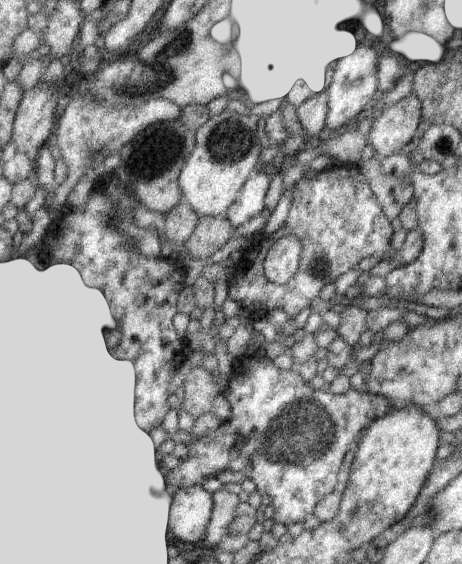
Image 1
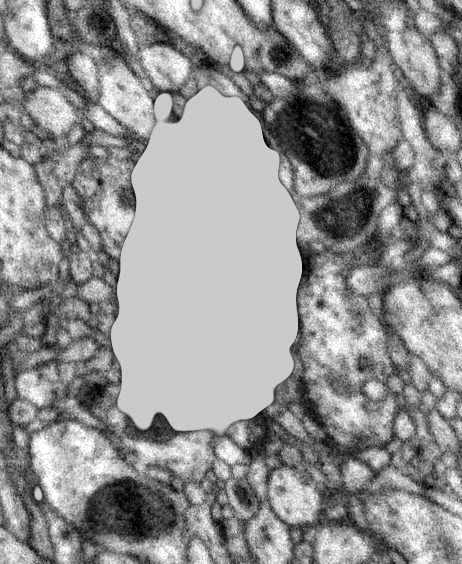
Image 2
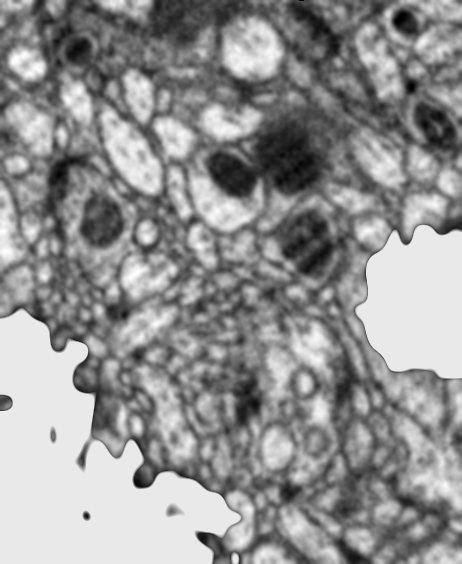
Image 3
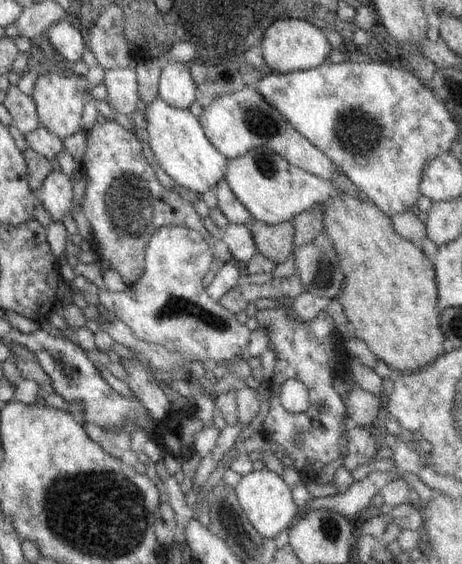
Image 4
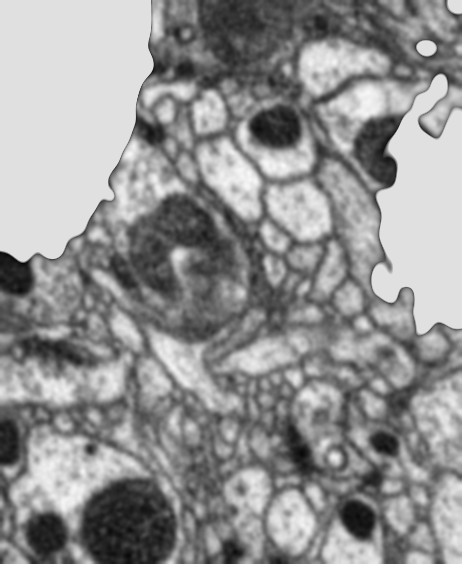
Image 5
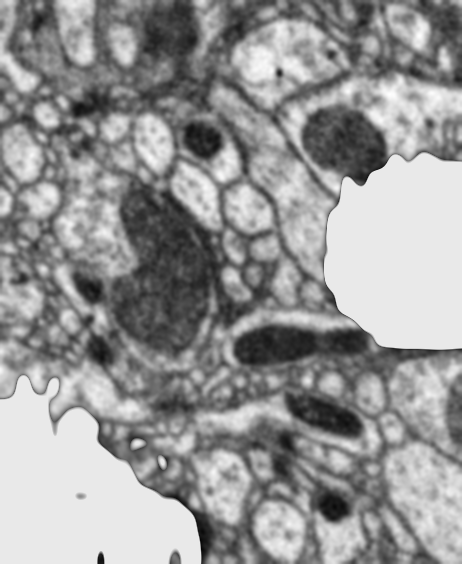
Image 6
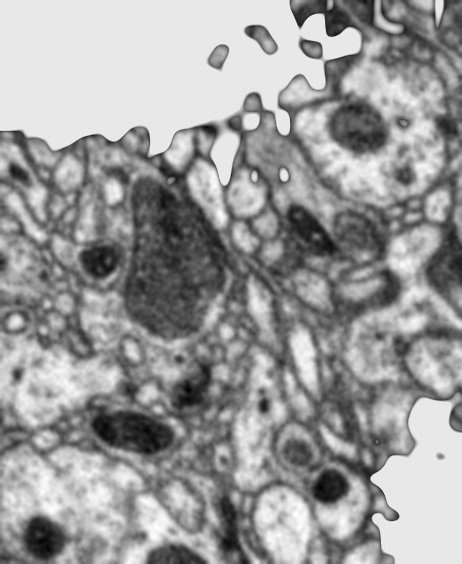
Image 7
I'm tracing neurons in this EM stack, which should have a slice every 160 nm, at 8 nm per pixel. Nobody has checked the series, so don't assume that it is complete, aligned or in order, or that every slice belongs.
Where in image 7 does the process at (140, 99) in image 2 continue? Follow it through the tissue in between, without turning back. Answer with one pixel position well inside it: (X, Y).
(206, 187)

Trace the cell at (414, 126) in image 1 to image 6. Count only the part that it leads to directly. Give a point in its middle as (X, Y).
(25, 161)

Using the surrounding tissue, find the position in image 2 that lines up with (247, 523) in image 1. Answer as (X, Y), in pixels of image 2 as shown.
(234, 496)

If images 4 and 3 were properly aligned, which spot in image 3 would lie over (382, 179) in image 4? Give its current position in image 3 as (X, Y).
(347, 185)

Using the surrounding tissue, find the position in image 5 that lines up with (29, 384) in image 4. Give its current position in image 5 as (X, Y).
(59, 397)

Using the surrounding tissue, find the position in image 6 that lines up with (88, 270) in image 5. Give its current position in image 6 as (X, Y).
(52, 282)

